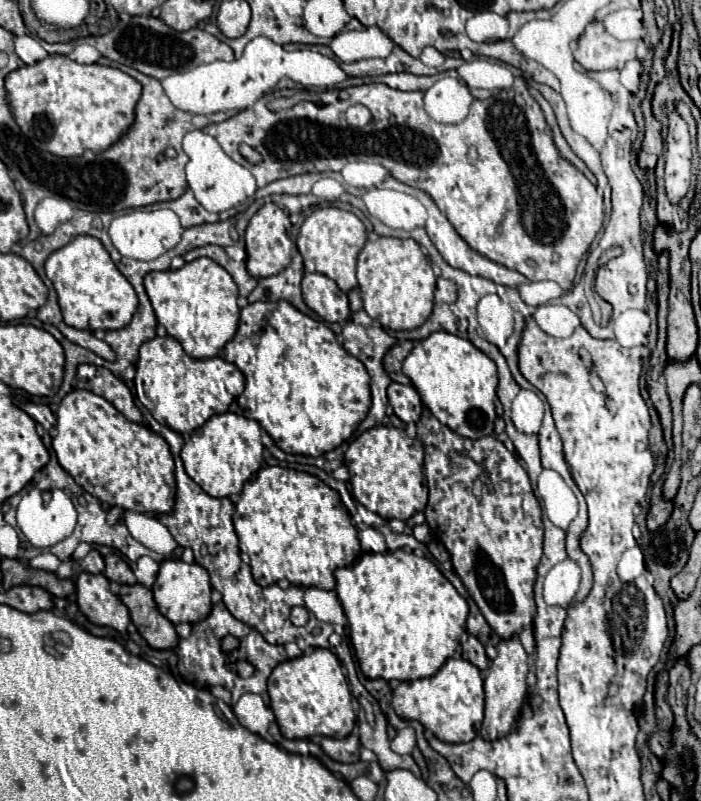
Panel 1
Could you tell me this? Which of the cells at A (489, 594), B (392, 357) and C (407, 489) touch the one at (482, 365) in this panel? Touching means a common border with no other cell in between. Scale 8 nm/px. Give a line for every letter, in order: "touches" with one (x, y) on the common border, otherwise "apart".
A: touches (452, 429)
B: touches (402, 364)
C: apart

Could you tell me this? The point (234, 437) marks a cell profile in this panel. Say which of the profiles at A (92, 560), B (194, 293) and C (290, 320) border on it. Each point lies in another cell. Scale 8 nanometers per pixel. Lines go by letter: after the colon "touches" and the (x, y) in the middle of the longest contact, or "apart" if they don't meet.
A: apart
B: apart
C: touches (254, 421)

